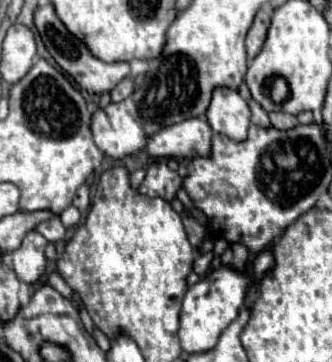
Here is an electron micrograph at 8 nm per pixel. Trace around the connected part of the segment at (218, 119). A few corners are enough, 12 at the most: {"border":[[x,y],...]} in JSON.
{"border":[[231,88],[213,90],[205,116],[213,132],[245,140],[247,102]]}

